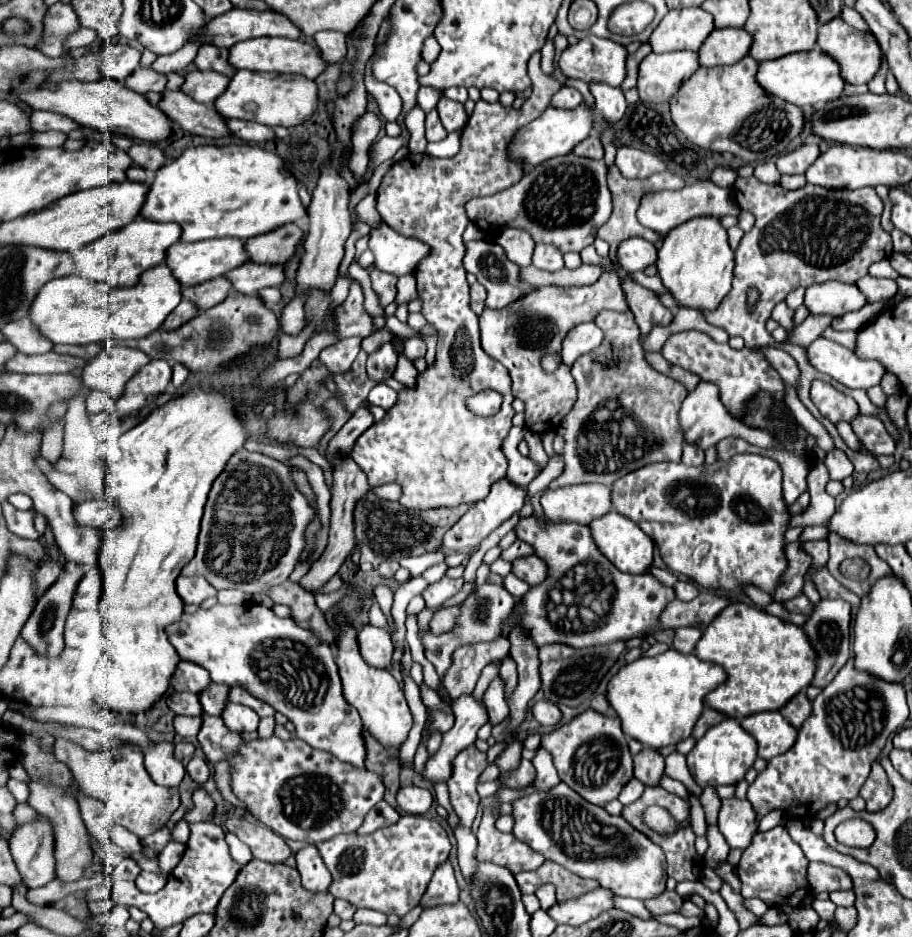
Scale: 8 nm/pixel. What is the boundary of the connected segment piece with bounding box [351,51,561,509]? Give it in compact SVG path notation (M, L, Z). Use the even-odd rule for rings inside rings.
M539 51L529 60L528 75L532 82L532 93L519 111L513 107L503 107L501 103L487 103L483 99L477 101L475 111L463 129L461 151L455 157L437 159L427 153L409 153L407 157L403 157L389 169L389 173L383 177L381 187L377 191L377 211L383 217L383 221L389 227L393 227L397 233L419 239L431 247L429 257L419 261L415 269L415 277L417 277L419 299L423 301L421 313L427 319L427 323L437 331L439 343L437 343L435 361L417 375L417 387L415 389L405 387L403 391L399 391L397 403L385 413L385 417L373 427L369 427L357 439L351 459L367 475L367 481L371 487L385 485L385 483L399 483L403 491L399 497L399 503L409 509L455 507L461 503L473 505L475 501L487 497L491 485L497 483L501 477L505 477L505 471L507 471L507 457L501 451L501 445L511 429L511 417L513 417L511 379L509 379L507 369L495 359L491 359L481 349L477 315L469 307L469 283L465 279L467 271L463 267L465 243L461 235L465 227L469 225L469 217L465 213L465 203L469 199L477 195L499 193L501 189L515 185L523 177L523 163L511 159L507 153L507 147L523 125L539 117L545 111L545 107L549 107L551 95L557 93L557 89L561 87L557 79L541 71ZM485 389L493 389L503 395L501 409L489 417L477 416L467 407L467 399Z

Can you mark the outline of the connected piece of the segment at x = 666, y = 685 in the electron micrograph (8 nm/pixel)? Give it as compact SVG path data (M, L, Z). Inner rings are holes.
M667 649L653 659L637 659L619 669L619 673L609 681L607 699L609 705L621 719L623 733L641 741L645 747L665 747L677 745L691 735L703 711L703 699L715 687L727 681L723 667L715 663L705 663L697 655L683 655L681 651Z

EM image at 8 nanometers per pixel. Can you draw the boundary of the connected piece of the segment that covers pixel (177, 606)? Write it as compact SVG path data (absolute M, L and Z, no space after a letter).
M203 393L201 397L179 397L179 399L173 399L173 401L165 403L163 407L155 409L143 423L139 423L137 427L133 427L131 431L121 435L119 447L121 447L123 457L121 457L119 463L109 467L107 477L105 477L105 499L109 501L109 505L113 505L119 511L121 523L117 527L103 529L103 545L101 545L101 551L99 551L99 565L101 565L103 583L105 583L105 591L103 591L103 597L101 597L101 603L99 603L99 613L103 617L105 655L103 655L103 661L99 661L91 683L93 683L93 691L95 691L95 703L101 709L109 709L109 711L117 711L117 713L139 713L139 711L149 709L169 689L169 677L173 675L173 669L177 667L179 657L177 657L177 651L173 649L173 645L165 637L165 625L169 625L173 621L179 621L181 615L183 615L183 601L175 593L175 579L181 575L181 569L195 555L199 523L201 523L201 515L203 515L203 505L207 501L207 493L209 493L213 481L223 471L223 467L229 461L229 457L233 453L237 453L243 447L245 441L247 441L247 431L241 427L239 419L235 415L233 401L227 399L225 395L219 395L219 393Z

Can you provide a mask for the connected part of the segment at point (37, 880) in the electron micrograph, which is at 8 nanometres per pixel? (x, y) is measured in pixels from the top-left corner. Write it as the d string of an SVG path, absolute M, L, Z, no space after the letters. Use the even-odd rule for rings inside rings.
M41 817L33 825L21 825L9 839L13 861L29 889L43 887L55 879L53 829L49 819Z

